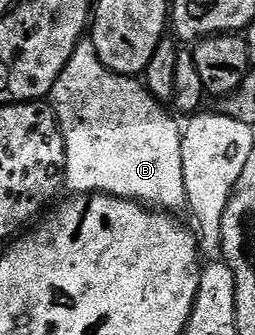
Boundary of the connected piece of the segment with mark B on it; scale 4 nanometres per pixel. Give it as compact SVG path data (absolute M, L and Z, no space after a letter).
M82 42L74 50L74 54L70 58L70 62L66 62L66 66L62 70L62 74L54 82L50 103L56 117L60 123L62 130L62 138L66 146L66 166L64 167L64 183L67 191L72 191L72 194L99 194L101 196L117 196L123 200L137 201L149 209L163 210L169 214L179 213L179 208L182 209L187 205L186 198L186 178L182 174L182 131L181 121L176 121L170 113L167 112L165 105L161 101L156 100L154 94L148 89L148 85L141 82L135 76L120 76L117 72L109 70L98 58L96 47L90 42Z

